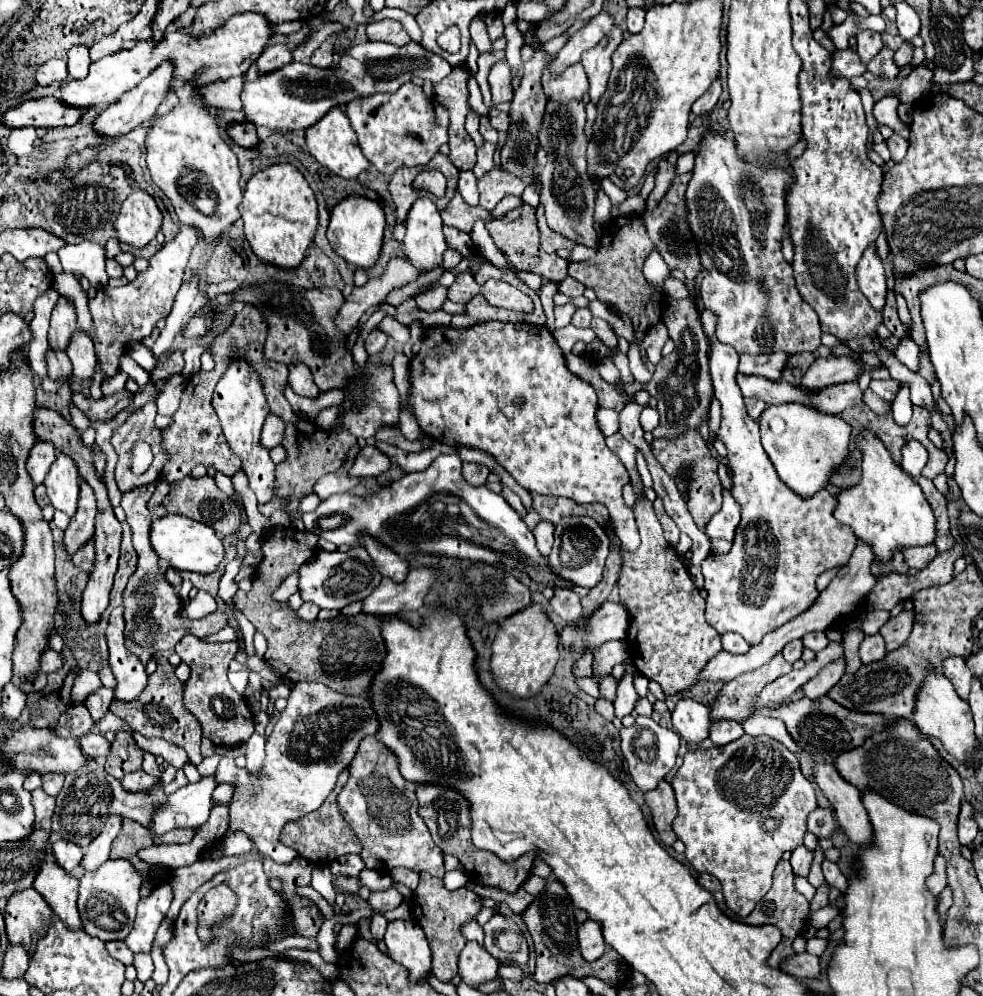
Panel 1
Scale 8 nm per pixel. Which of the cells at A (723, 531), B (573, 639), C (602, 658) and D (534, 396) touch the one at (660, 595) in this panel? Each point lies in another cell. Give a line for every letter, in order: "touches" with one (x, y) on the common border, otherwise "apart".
A: apart
B: touches (624, 606)
C: touches (626, 648)
D: touches (635, 521)

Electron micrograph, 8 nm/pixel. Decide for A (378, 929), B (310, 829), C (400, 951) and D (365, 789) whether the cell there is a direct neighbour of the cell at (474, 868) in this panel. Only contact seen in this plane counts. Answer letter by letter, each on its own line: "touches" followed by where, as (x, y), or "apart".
A: apart
B: apart
C: apart
D: touches (426, 824)

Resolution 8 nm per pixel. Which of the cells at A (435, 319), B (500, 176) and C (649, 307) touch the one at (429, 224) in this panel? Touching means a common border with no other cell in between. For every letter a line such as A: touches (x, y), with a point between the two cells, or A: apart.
A: apart
B: apart
C: apart

